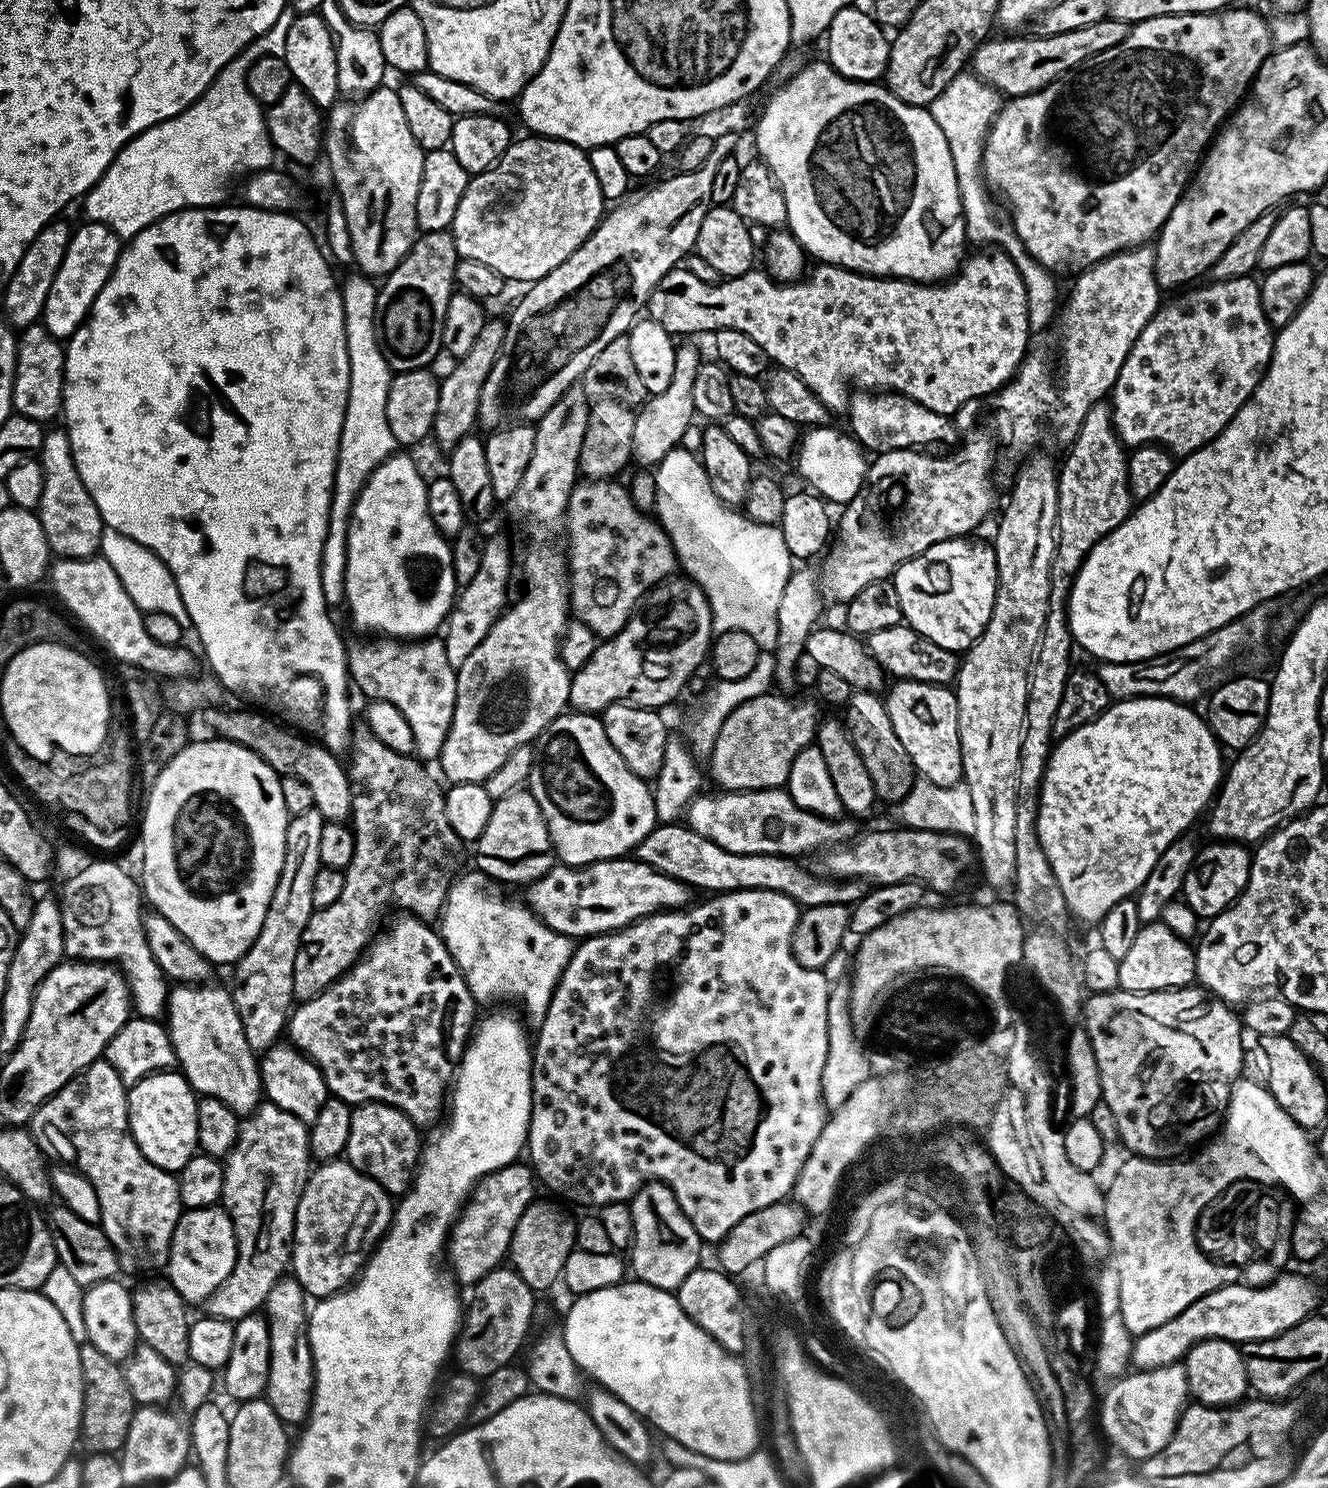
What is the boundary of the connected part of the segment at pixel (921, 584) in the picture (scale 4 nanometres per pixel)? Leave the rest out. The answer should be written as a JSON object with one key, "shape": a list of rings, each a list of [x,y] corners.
{"shape":[[[957,538],[946,542],[938,542],[934,546],[930,546],[930,550],[926,550],[921,556],[915,556],[906,562],[902,562],[896,567],[893,576],[890,577],[894,590],[898,590],[898,602],[902,602],[903,623],[909,624],[914,630],[918,630],[918,634],[922,634],[922,638],[930,638],[930,642],[935,642],[938,646],[957,654],[967,652],[973,642],[984,633],[986,622],[990,622],[992,617],[994,598],[996,597],[996,549],[991,543],[983,544],[980,540],[972,539],[976,538]]]}

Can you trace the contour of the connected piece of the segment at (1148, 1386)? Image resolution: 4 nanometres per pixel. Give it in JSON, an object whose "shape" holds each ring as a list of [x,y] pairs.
{"shape":[[[1177,1362],[1148,1371],[1133,1371],[1113,1379],[1098,1404],[1098,1423],[1103,1439],[1133,1462],[1158,1454],[1176,1432],[1176,1421],[1190,1400],[1183,1363]]]}

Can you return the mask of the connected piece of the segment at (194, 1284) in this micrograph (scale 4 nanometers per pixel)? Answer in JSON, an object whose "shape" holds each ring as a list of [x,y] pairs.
{"shape":[[[223,1207],[190,1208],[181,1211],[178,1226],[174,1226],[174,1238],[170,1242],[170,1254],[166,1269],[167,1283],[181,1295],[188,1306],[200,1306],[230,1278],[236,1261],[236,1235],[228,1213]]]}

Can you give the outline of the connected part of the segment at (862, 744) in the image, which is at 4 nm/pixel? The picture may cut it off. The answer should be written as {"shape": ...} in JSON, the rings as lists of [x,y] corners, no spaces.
{"shape":[[[853,691],[846,711],[846,725],[849,738],[858,754],[862,754],[862,763],[866,765],[866,774],[870,774],[870,782],[874,782],[874,790],[881,801],[899,802],[910,794],[914,783],[914,769],[910,762],[910,754],[902,747],[898,734],[894,734],[894,726],[890,722],[890,714],[886,710],[883,699],[874,692]]]}

